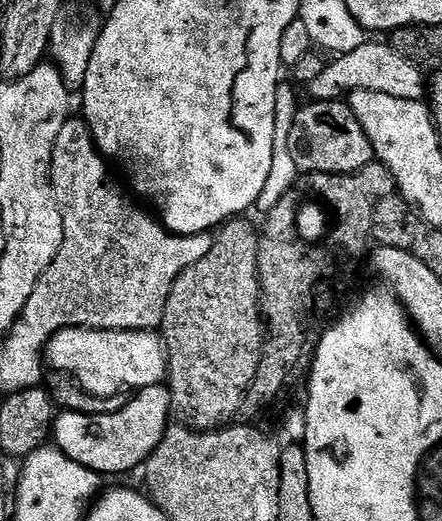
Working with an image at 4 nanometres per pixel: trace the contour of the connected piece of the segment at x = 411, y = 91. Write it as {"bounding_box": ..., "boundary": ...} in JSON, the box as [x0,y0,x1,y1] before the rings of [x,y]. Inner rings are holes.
{"bounding_box":[307,42,426,101],"boundary":[[[367,42],[363,46],[359,46],[359,50],[351,50],[347,54],[337,56],[334,61],[334,64],[333,61],[326,63],[323,74],[319,74],[319,78],[315,78],[315,82],[307,85],[307,92],[313,95],[310,97],[314,101],[340,101],[342,98],[348,97],[350,92],[359,90],[391,94],[391,98],[403,98],[404,100],[424,101],[426,99],[426,73],[411,62],[407,62],[407,58],[403,58],[403,54],[396,52],[392,43]]]}

